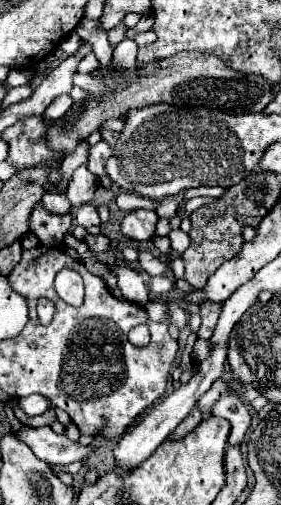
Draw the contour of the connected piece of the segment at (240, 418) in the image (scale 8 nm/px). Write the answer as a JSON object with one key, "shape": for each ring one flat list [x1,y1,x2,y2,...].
{"shape":[[231,390,231,394,219,398,213,406,211,406,211,414,213,416,222,417,231,422,231,436,229,436,229,444,237,446,243,442,249,426,251,426,251,412,249,408,243,404,243,400,239,398,239,394,235,390]]}

